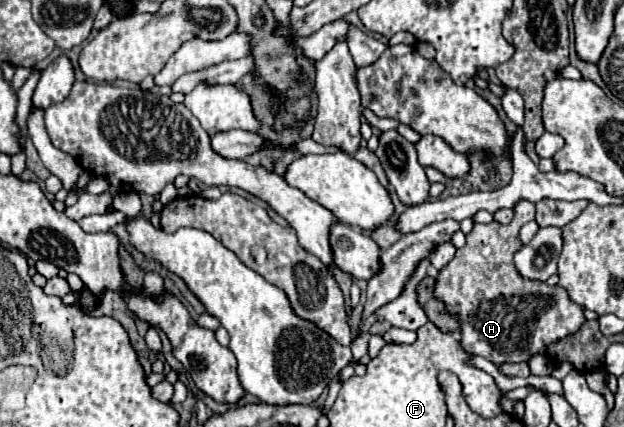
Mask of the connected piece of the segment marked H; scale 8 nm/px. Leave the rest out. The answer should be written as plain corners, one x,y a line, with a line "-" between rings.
522,200
516,208
514,208
516,216
514,220
506,226
500,222
490,222
490,224
474,224
472,232
466,236
466,246
456,250
456,256
448,262
446,268
440,270
438,280
436,280
436,298
440,298
446,304
446,310
450,310
452,314
458,314
460,318
460,332
462,332
462,348
470,354
476,356
484,356
494,364
504,364
504,362
526,362
530,356
544,352
544,348
554,342
560,340
572,332
576,332
582,322
584,322
584,310
572,302
570,308
570,298
566,294
566,290
562,290
560,286
546,286
544,282
538,280
524,280
512,262
514,252
522,246
520,238
518,238
518,230
534,220
534,204

